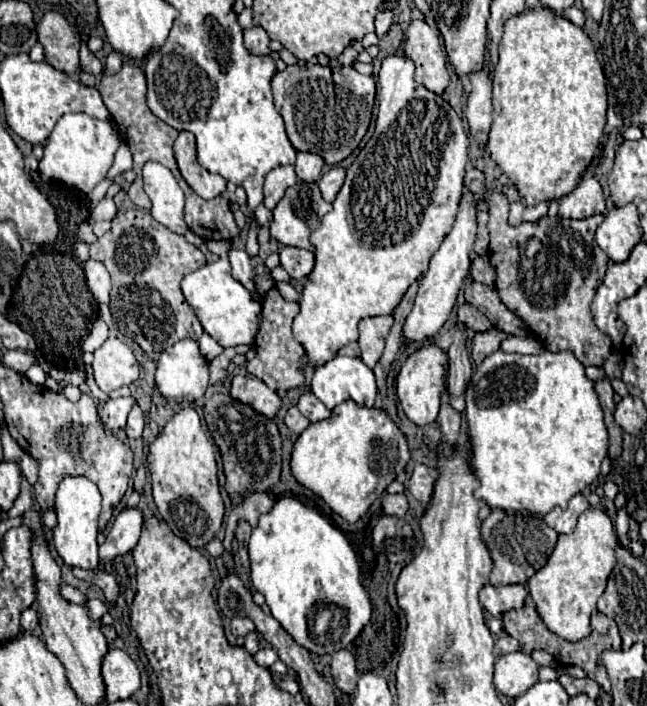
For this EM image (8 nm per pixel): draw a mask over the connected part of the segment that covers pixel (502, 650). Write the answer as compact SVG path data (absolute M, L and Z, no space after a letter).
M499 632L499 634L497 634L495 646L497 646L497 652L499 652L499 654L509 654L509 652L521 650L521 644L519 644L515 638L511 638L507 632Z

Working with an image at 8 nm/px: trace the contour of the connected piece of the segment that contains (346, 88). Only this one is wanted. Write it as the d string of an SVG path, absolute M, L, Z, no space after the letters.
M287 66L285 72L277 72L273 82L275 108L281 112L287 128L287 136L295 150L317 152L327 164L335 166L345 160L363 140L369 124L375 100L373 76L363 76L345 66Z

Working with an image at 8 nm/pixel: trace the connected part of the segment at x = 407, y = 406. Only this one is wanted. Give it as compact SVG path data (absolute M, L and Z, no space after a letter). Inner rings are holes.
M429 344L413 352L405 364L401 366L401 372L397 376L397 396L403 406L403 412L407 418L419 426L435 422L439 408L441 408L441 396L445 390L445 376L447 376L447 366L449 366L449 356L443 348L437 344Z

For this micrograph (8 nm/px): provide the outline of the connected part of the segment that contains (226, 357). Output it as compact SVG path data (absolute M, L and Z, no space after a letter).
M239 345L236 347L225 348L225 352L221 356L217 356L215 360L209 362L209 370L211 370L211 384L223 380L227 376L227 366L231 362L231 358L237 354L246 354L251 349L249 345Z

